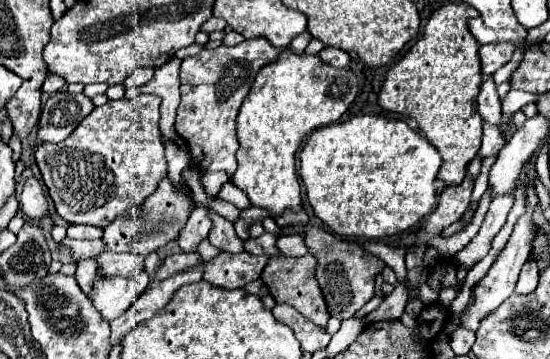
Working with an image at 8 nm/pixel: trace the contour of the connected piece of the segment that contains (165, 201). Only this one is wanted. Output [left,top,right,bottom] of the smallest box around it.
[103,175,195,253]

